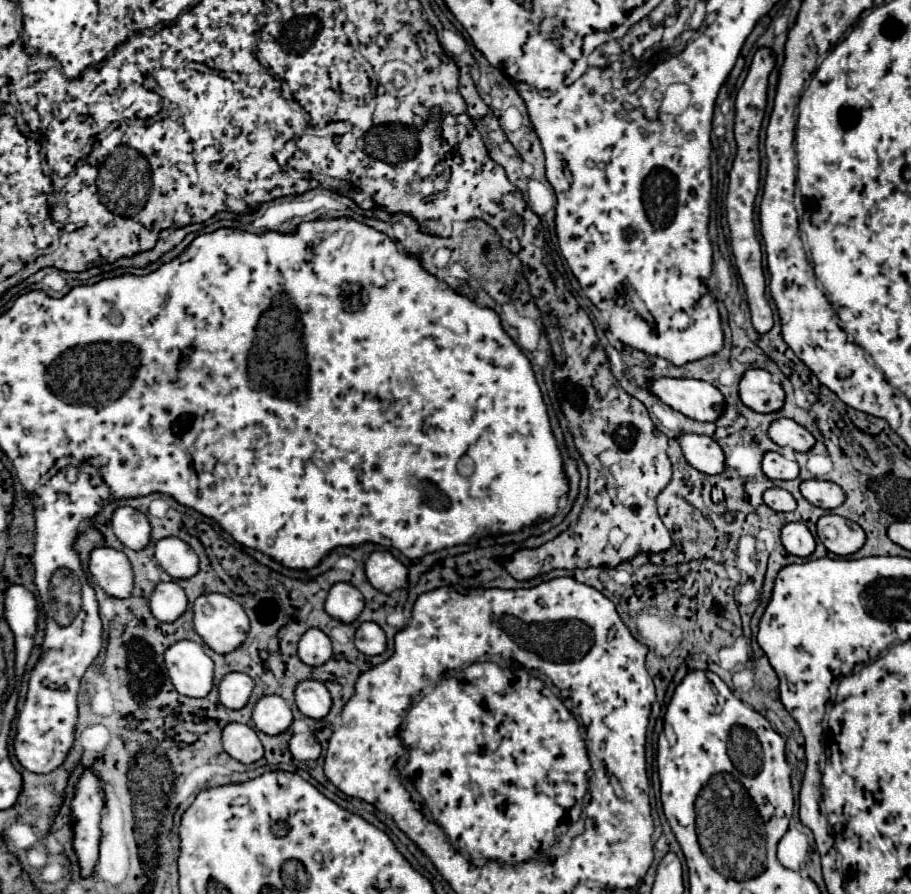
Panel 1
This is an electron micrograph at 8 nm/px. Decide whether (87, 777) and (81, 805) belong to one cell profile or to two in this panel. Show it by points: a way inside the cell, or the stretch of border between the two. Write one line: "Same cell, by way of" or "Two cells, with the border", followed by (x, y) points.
Same cell, by way of (82, 791)

